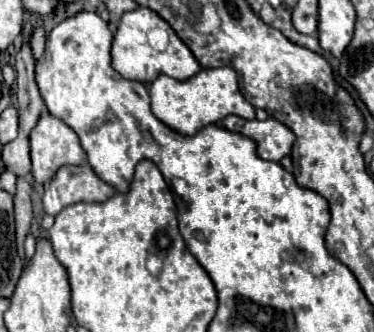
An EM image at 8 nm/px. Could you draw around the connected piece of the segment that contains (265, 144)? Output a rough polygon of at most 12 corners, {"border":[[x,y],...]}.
{"border":[[228,115],[222,125],[254,139],[258,155],[290,155],[294,131],[274,117],[248,121]]}

